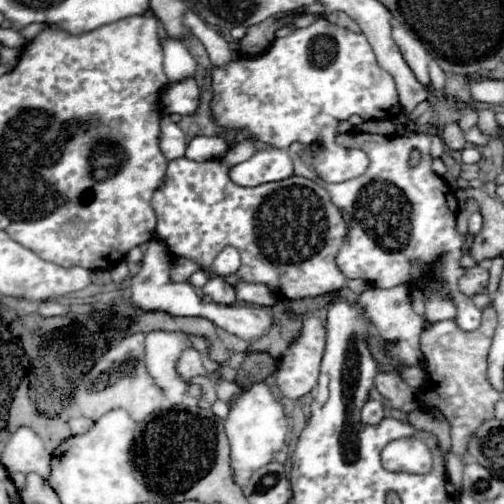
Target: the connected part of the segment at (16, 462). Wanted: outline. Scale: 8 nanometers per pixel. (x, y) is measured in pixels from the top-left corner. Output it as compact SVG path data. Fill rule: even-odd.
M19 428L7 442L1 454L3 466L13 472L35 472L43 478L51 474L51 454L45 450L43 440L31 428Z

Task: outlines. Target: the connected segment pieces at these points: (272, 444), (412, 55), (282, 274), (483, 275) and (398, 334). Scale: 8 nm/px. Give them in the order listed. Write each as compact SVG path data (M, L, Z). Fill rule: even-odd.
M257 382L249 390L245 390L231 406L231 414L225 418L225 432L231 444L231 466L235 470L235 478L239 486L245 486L249 474L253 470L265 466L265 462L273 460L273 454L283 448L287 434L287 420L283 414L283 406L277 402L275 390Z
M401 24L393 26L391 36L393 36L395 44L399 46L405 62L409 64L409 68L411 68L413 74L417 76L417 80L423 82L423 84L429 84L427 64L429 64L431 56L429 56L429 52L425 50L425 44L423 44L411 30L407 30L407 28L401 26Z
M177 158L169 162L165 184L155 192L151 206L157 214L155 234L159 240L169 244L169 252L173 256L185 256L209 268L225 246L235 246L241 252L241 268L235 276L227 276L229 284L235 284L237 278L261 282L283 298L323 296L345 286L345 276L335 264L335 254L345 240L347 228L341 212L333 206L329 192L309 178L295 176L261 184L257 188L241 188L231 182L229 170L217 160L193 162Z
M475 264L471 268L465 268L463 276L459 278L459 290L465 296L479 294L487 286L487 280L489 280L489 270L483 268L481 264Z
M403 282L403 284L399 284L395 288L387 288L387 290L371 286L357 300L357 304L365 310L365 316L369 318L369 322L373 326L377 326L379 334L385 338L389 356L393 360L399 360L403 366L421 364L421 360L423 360L421 350L419 350L419 334L423 332L423 318L411 310L411 304L409 304L411 290L409 288L411 288L411 282Z

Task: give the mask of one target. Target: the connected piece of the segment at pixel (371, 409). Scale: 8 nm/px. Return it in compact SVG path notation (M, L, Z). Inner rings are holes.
M367 400L365 406L361 408L361 420L363 420L363 424L377 426L377 424L383 422L383 418L385 418L385 406L383 406L383 402Z

